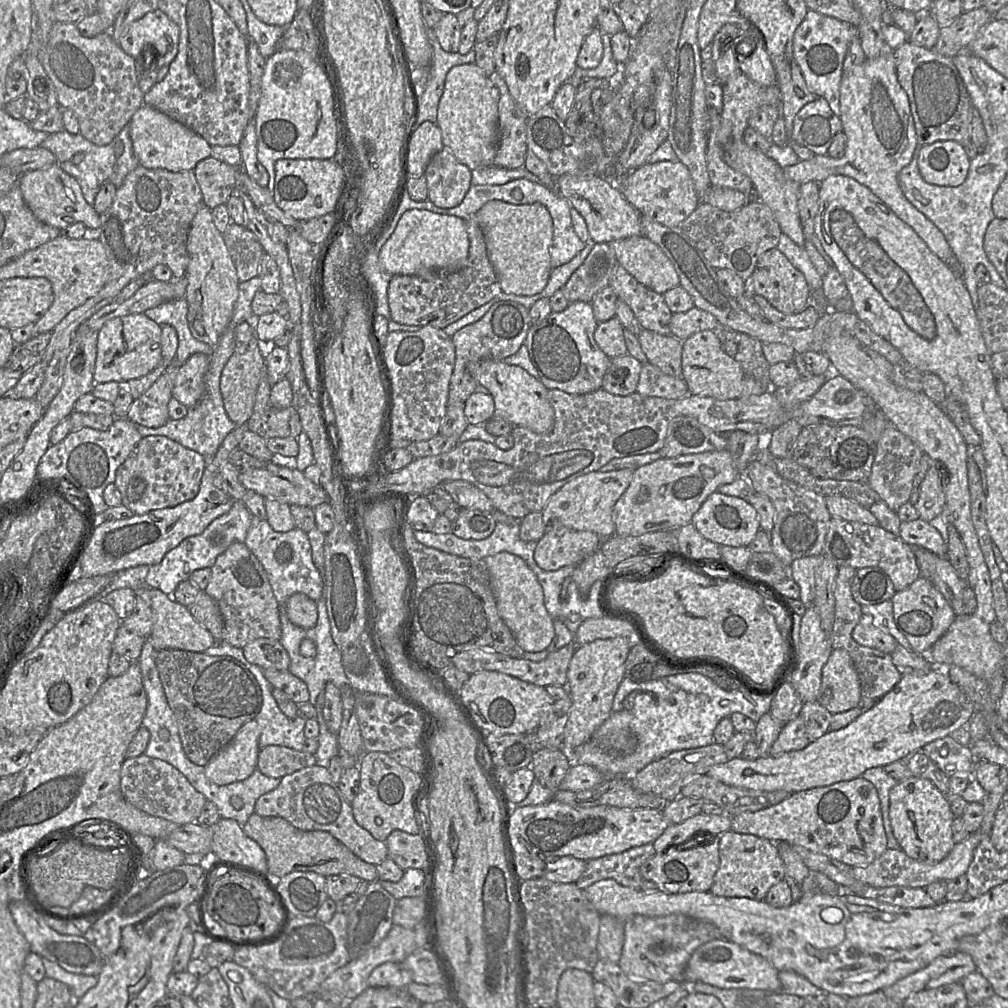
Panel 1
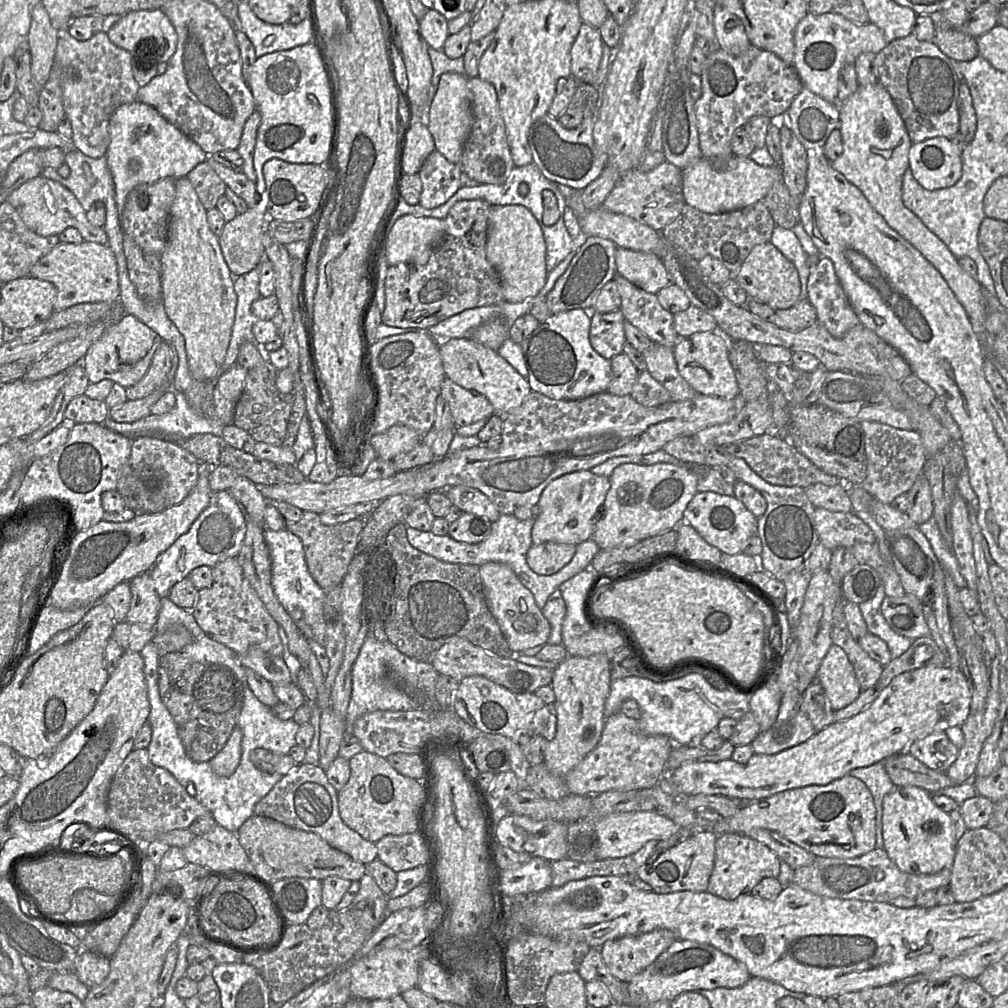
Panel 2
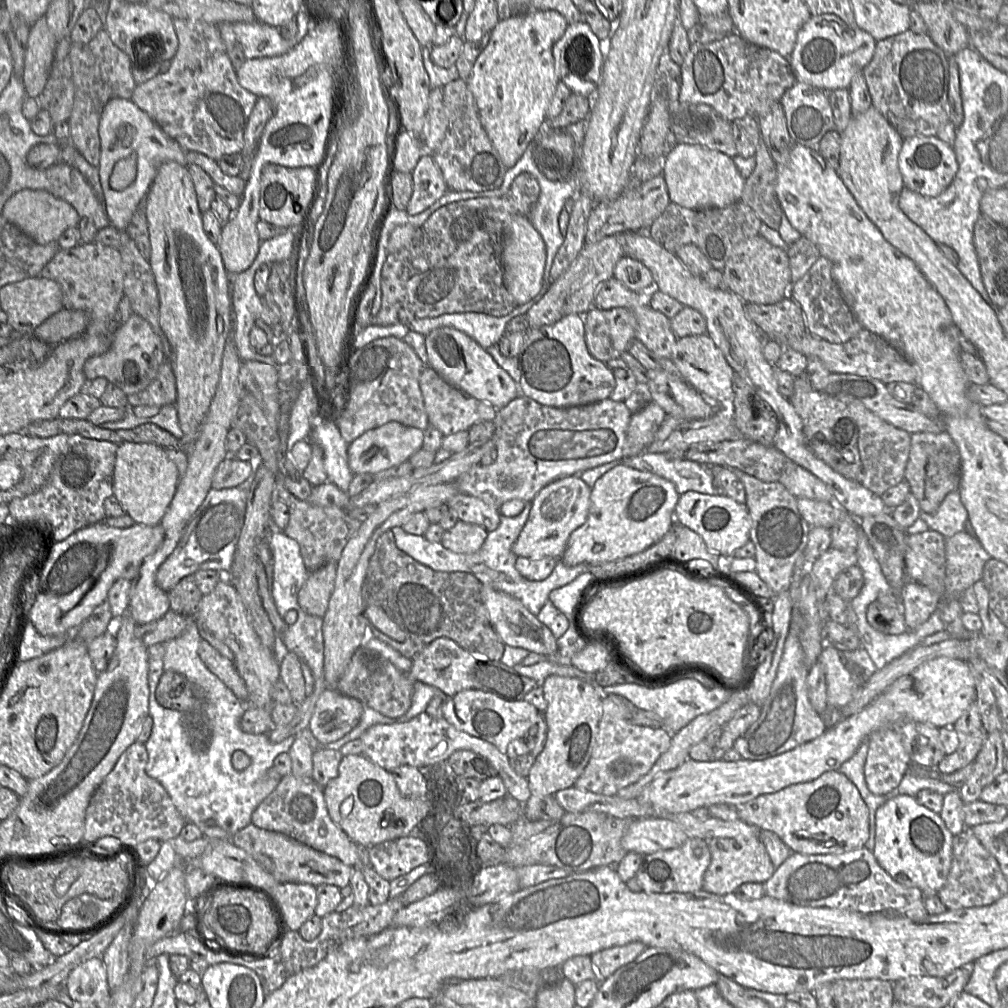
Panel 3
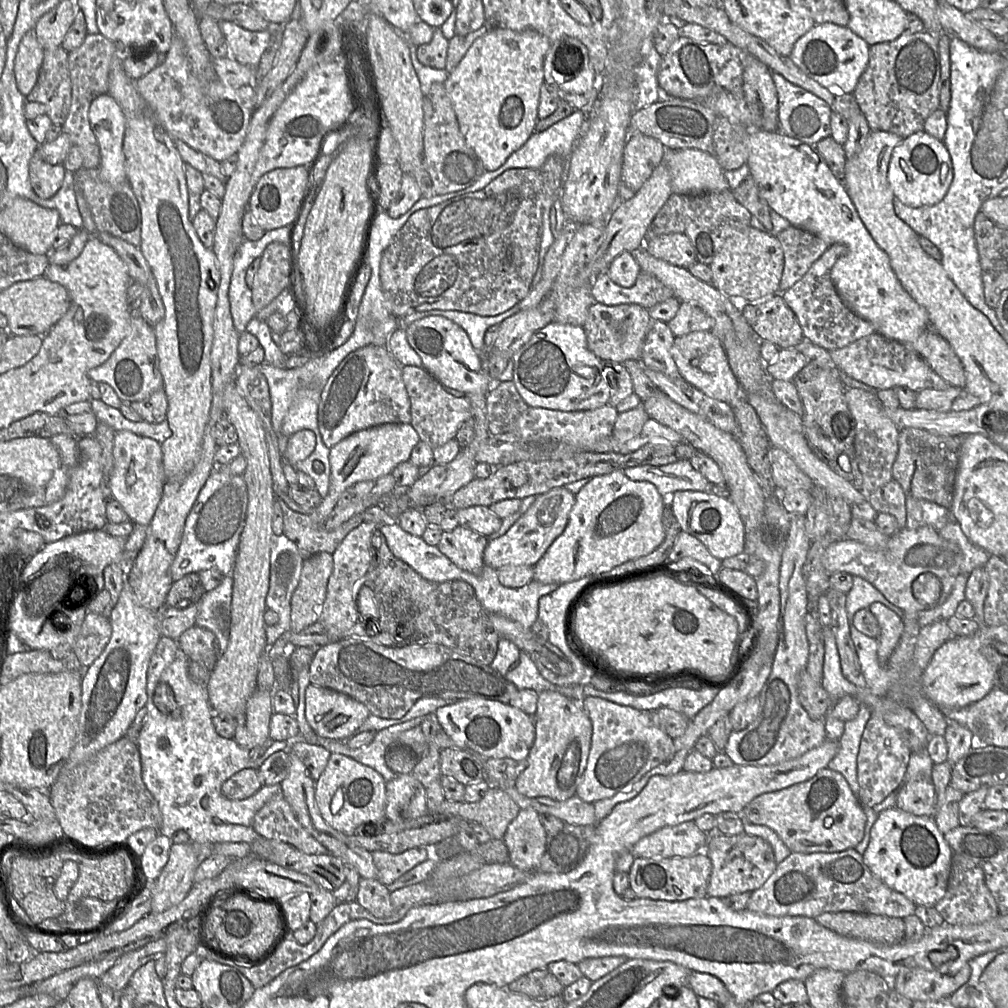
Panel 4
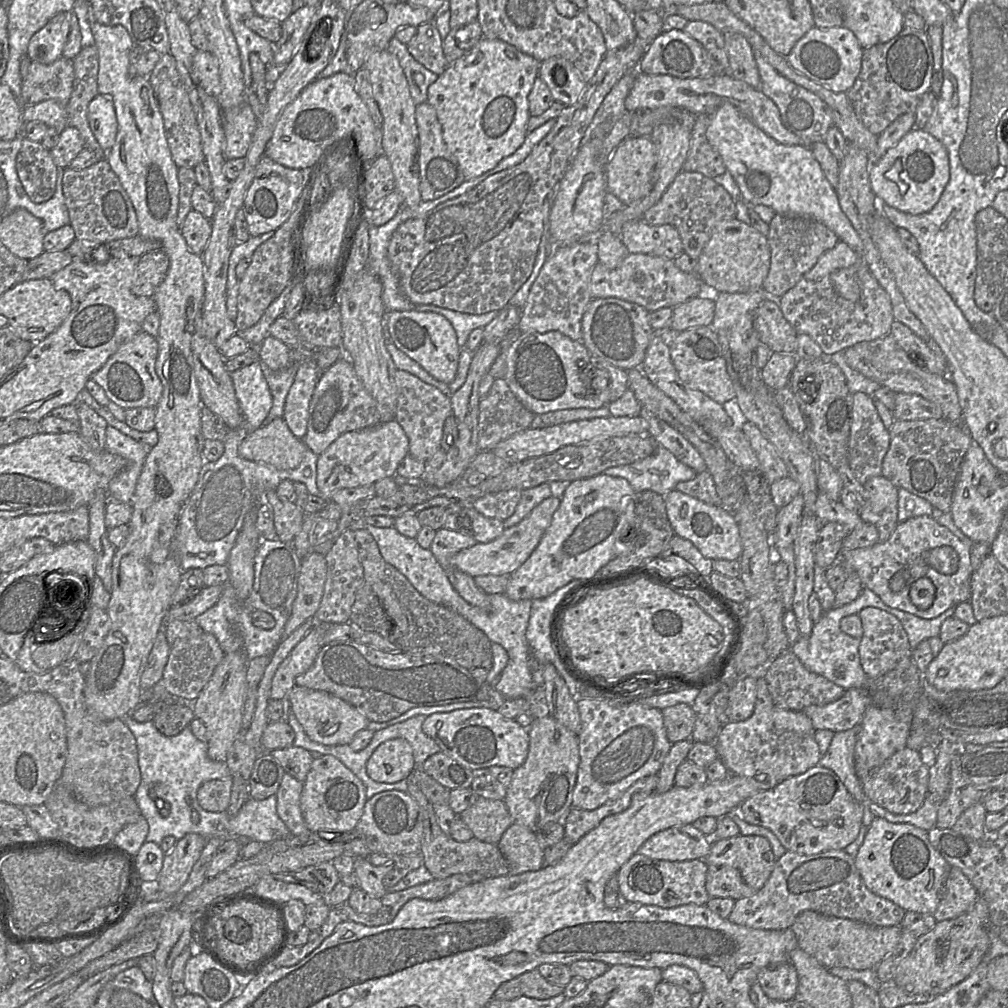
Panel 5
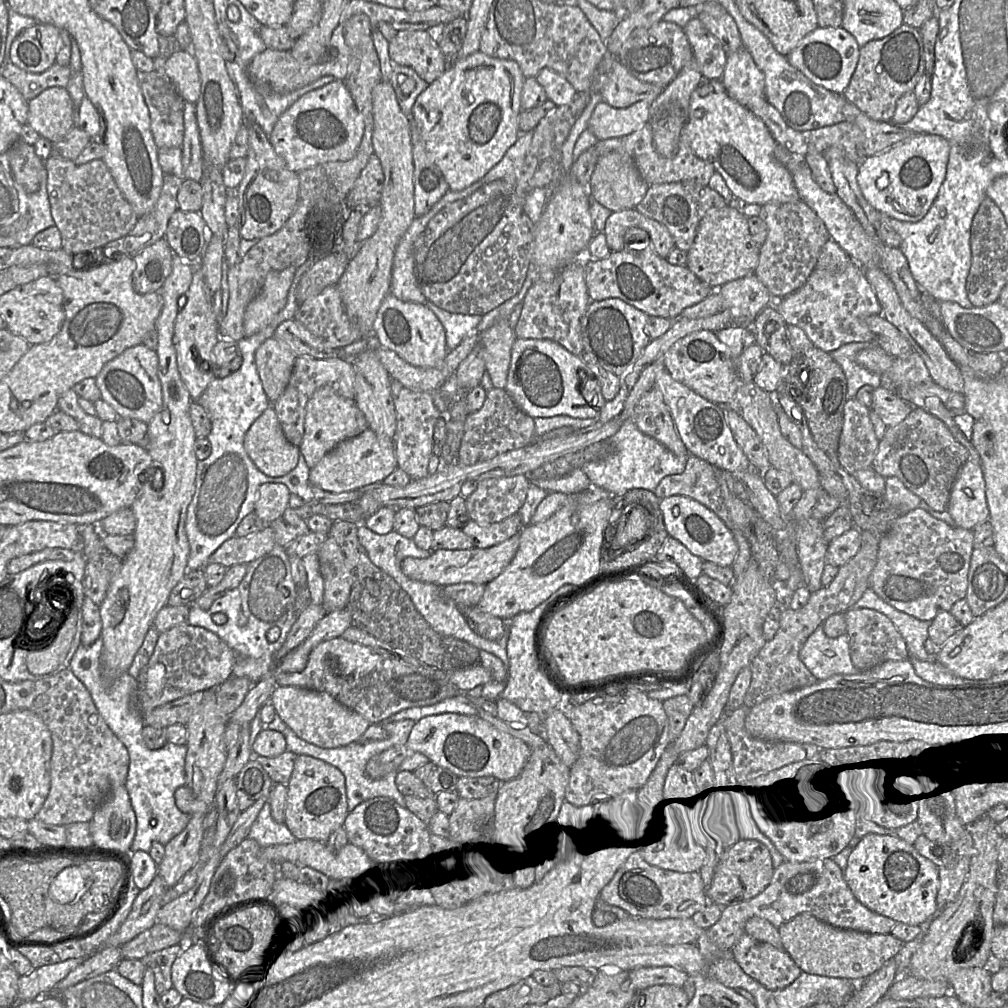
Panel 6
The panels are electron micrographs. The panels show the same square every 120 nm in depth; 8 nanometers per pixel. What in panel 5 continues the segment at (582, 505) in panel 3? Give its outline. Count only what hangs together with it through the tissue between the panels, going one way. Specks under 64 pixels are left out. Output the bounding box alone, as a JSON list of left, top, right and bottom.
[451,496,561,578]

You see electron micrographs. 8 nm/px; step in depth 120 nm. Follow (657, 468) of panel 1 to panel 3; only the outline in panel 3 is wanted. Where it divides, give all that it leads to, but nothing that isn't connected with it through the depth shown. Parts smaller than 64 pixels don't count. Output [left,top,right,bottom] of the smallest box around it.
[558,464,679,567]

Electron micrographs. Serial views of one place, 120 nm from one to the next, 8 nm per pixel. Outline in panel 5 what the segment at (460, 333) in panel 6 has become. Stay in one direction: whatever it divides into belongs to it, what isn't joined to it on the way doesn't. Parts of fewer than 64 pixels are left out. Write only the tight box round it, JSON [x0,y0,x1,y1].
[415,304,502,347]

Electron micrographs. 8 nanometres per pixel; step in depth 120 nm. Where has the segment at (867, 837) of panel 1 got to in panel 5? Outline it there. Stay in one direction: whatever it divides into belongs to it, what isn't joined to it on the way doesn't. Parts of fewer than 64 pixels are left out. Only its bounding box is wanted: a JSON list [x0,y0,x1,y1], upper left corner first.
[739,766,863,855]

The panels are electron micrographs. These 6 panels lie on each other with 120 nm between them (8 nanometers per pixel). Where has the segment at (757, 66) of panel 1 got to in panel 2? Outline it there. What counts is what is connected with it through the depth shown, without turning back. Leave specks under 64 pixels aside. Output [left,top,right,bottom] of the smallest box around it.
[713,6,752,56]

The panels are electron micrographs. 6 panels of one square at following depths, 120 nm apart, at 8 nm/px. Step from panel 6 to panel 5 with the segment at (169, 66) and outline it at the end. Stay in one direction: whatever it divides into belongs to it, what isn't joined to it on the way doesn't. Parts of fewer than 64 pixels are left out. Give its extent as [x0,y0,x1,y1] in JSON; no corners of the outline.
[191,51,220,95]

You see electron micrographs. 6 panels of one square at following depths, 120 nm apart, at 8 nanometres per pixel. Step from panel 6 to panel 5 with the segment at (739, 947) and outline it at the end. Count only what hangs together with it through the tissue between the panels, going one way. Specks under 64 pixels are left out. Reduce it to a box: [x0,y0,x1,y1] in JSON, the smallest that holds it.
[756,962,798,1001]

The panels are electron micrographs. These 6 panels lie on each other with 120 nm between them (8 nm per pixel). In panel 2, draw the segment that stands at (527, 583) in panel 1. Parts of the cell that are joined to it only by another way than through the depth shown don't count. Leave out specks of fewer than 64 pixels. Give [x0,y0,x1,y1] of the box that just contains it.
[480,562,551,653]

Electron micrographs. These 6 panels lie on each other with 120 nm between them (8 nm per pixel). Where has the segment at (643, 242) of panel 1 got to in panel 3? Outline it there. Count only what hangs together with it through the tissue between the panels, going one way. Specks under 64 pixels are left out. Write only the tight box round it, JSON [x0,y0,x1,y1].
[613,256,655,293]

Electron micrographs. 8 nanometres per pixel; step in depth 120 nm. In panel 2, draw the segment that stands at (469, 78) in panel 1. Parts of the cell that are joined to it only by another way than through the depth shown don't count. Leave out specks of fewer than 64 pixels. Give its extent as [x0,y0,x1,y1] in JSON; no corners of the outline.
[427,72,472,164]

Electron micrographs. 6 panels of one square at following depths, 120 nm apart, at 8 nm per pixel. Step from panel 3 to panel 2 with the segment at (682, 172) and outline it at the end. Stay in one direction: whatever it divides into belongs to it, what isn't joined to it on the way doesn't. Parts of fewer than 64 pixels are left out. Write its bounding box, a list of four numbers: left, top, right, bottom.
[683,156,782,214]

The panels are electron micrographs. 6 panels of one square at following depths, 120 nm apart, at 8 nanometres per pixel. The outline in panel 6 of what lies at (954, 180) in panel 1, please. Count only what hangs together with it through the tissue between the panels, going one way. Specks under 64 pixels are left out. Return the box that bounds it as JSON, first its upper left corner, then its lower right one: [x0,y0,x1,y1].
[857,134,950,222]

